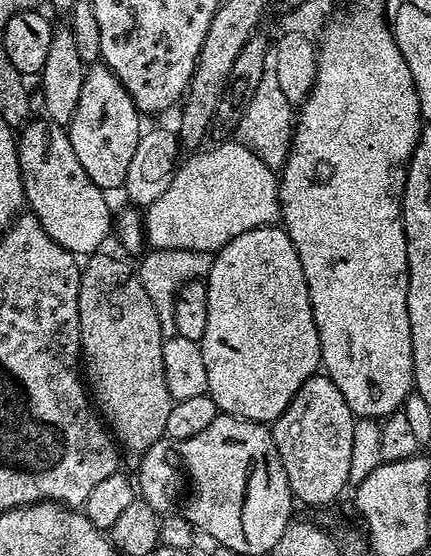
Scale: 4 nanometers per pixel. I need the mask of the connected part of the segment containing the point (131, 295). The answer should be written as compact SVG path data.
M94 254L81 265L78 313L82 335L81 363L84 365L84 380L92 397L93 407L123 449L145 454L148 446L158 444L166 436L168 410L172 403L168 382L164 378L164 358L160 320L156 309L140 284L133 267L129 268L114 256Z

